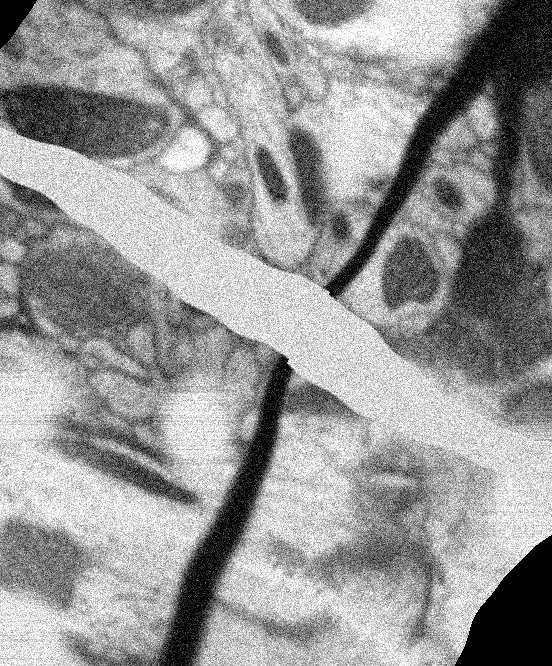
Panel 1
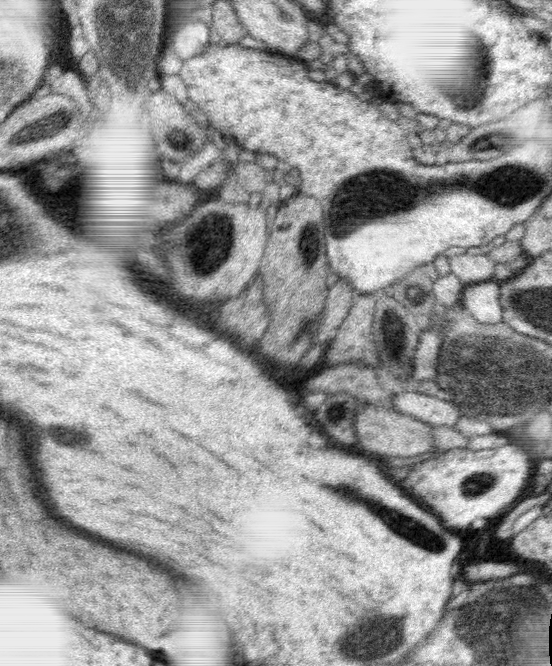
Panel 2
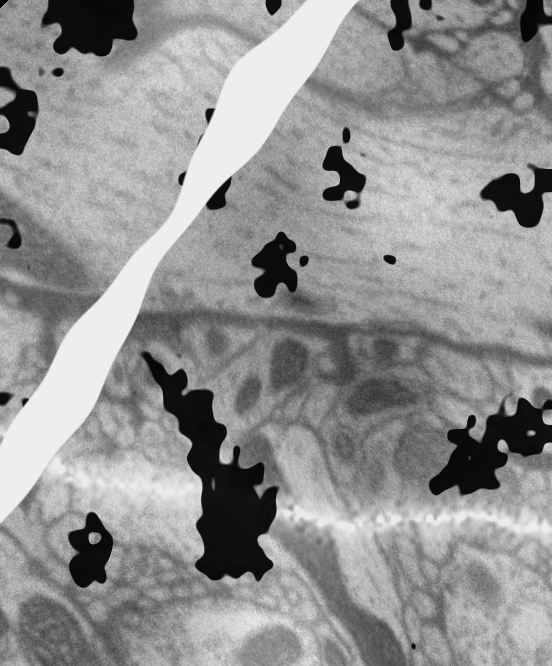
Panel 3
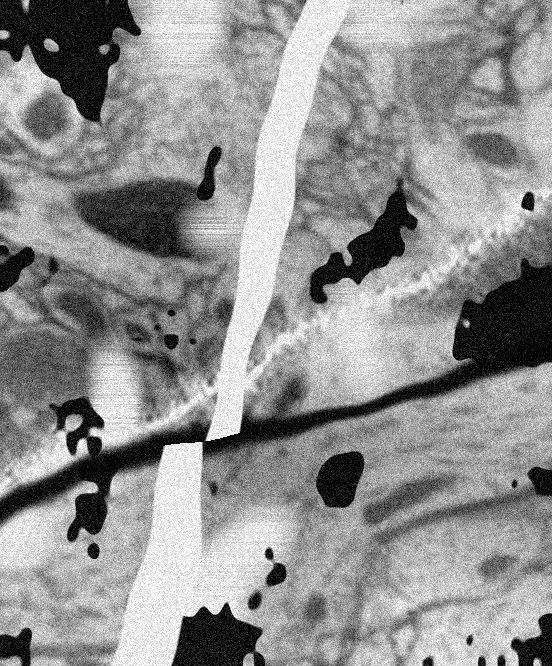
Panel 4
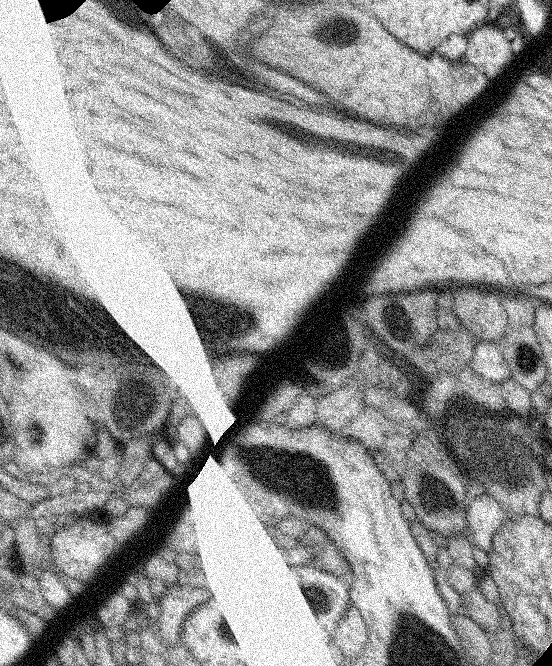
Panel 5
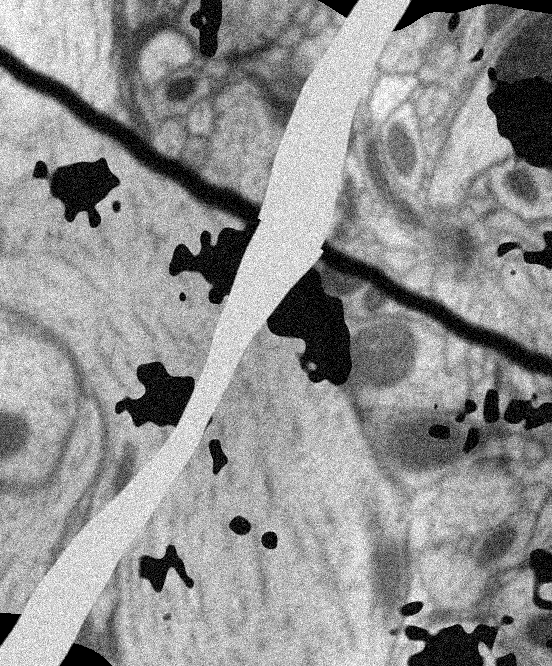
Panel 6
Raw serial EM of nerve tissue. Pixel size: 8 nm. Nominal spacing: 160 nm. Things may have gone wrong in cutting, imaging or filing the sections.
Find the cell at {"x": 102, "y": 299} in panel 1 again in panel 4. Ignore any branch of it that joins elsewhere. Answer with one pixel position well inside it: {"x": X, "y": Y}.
{"x": 49, "y": 365}

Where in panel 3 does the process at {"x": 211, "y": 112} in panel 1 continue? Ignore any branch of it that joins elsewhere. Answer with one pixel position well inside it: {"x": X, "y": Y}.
{"x": 408, "y": 551}

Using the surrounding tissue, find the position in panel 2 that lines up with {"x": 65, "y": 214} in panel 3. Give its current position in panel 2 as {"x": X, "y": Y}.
{"x": 39, "y": 289}

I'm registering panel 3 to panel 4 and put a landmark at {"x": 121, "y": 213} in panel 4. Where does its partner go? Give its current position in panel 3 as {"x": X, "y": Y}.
{"x": 311, "y": 538}

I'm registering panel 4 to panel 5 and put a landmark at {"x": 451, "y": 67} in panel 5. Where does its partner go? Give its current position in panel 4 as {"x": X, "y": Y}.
{"x": 385, "y": 620}

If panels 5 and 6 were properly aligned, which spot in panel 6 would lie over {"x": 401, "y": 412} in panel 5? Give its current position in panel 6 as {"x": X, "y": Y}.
{"x": 362, "y": 225}

